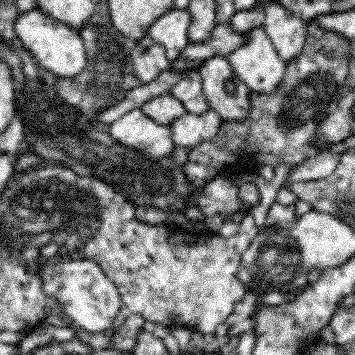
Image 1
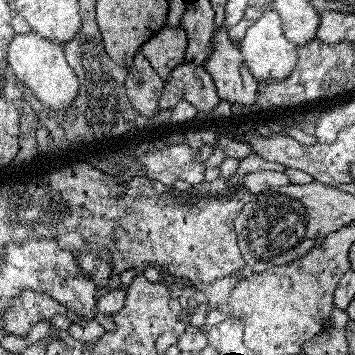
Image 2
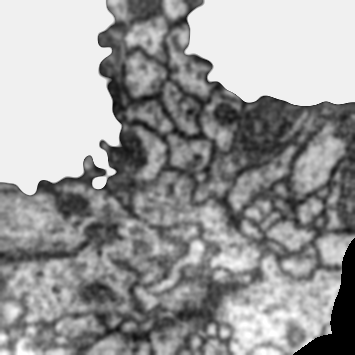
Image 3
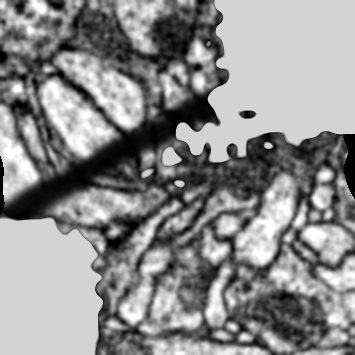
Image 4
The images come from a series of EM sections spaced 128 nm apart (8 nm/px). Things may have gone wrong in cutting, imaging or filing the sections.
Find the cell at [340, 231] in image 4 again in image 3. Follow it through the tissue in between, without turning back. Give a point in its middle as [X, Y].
[287, 232]

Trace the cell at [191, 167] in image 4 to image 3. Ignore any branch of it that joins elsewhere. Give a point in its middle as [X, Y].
[192, 155]

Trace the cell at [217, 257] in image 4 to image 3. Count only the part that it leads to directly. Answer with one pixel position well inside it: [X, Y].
[252, 184]

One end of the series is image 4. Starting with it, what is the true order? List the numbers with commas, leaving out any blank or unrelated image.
4, 3, 1, 2

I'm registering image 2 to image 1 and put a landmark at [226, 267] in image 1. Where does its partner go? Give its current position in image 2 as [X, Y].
[231, 231]

